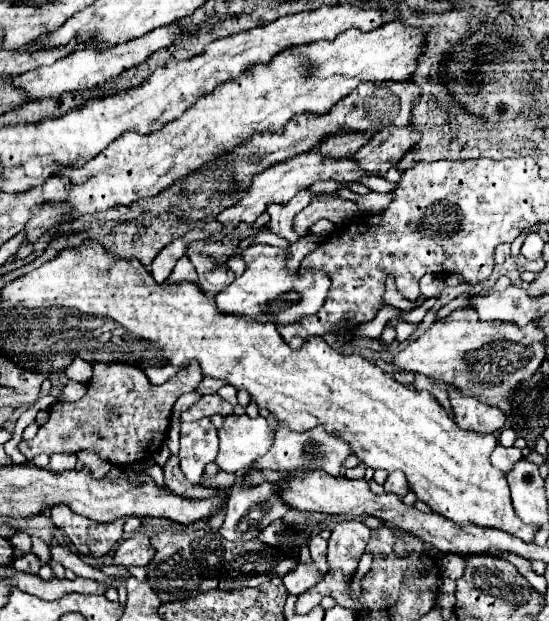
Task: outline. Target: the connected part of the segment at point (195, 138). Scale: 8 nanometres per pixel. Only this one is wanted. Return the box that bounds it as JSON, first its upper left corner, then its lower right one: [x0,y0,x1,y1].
[55,22,421,218]

